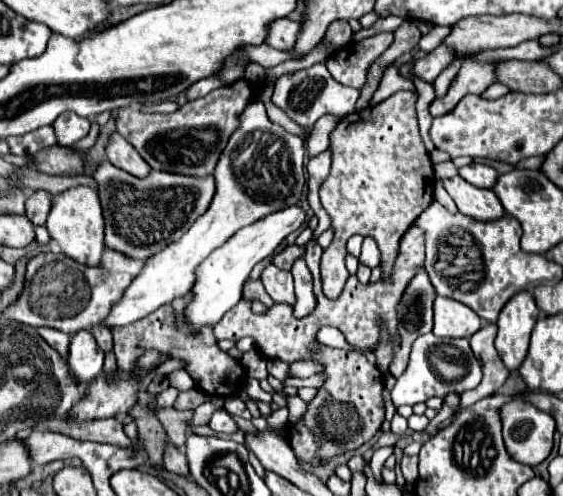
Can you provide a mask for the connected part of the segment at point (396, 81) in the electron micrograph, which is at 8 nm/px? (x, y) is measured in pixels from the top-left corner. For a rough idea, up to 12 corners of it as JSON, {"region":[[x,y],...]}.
{"region":[[396,65],[384,71],[370,105],[404,89],[416,93],[410,79],[400,77]]}

